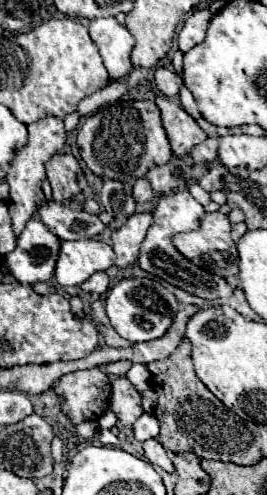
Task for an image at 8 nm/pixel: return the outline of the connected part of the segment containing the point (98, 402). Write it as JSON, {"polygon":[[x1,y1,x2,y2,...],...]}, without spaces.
{"polygon":[[102,369,79,370,79,377,64,375,52,386,64,398,64,412,72,424,96,420,108,408,110,386]]}

